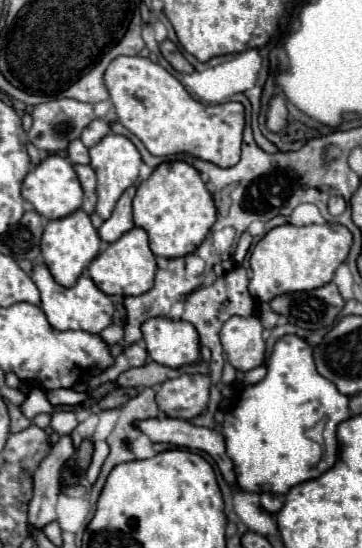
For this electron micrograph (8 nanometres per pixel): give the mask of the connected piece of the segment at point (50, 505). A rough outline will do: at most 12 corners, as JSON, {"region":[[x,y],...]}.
{"region":[[69,435],[41,461],[29,503],[29,529],[55,521],[59,469],[75,453]]}

